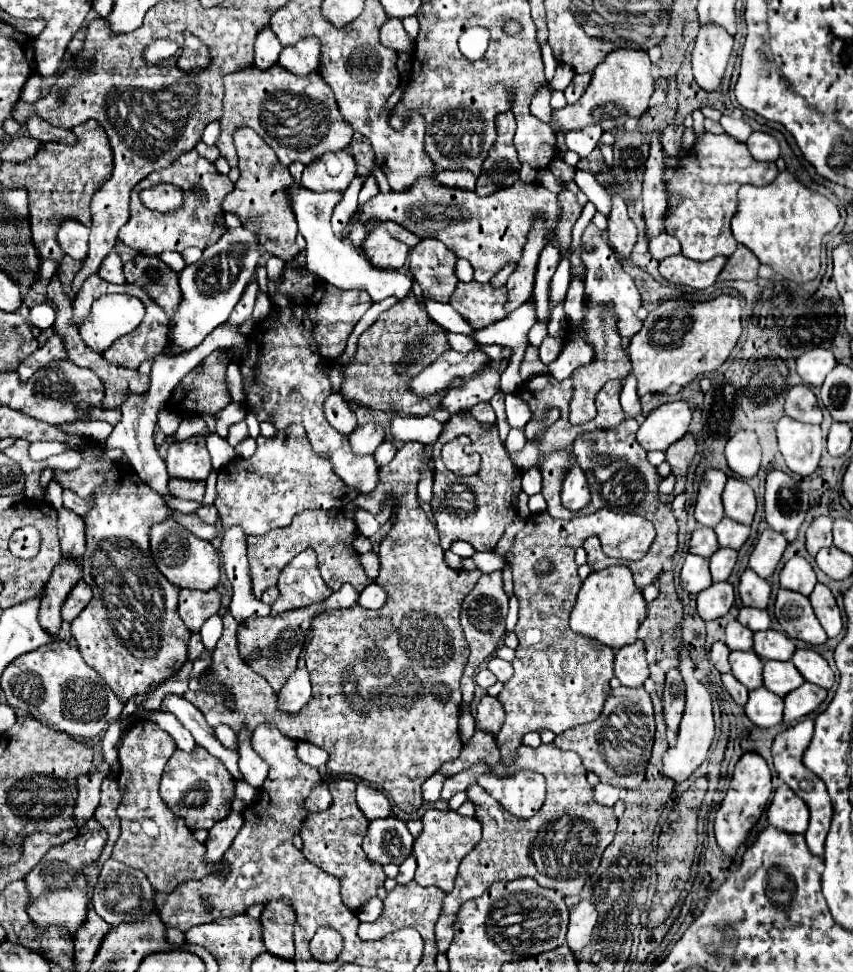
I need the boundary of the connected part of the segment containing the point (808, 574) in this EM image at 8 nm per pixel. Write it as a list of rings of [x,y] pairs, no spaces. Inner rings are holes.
[[[793,557],[781,569],[781,587],[797,591],[801,595],[811,595],[813,587],[817,585],[817,577],[813,567],[803,557]]]

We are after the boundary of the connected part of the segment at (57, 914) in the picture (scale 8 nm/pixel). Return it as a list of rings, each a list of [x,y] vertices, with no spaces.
[[[87,831],[77,835],[75,839],[61,843],[57,847],[51,847],[47,855],[53,855],[51,859],[41,859],[27,875],[25,875],[25,885],[31,895],[31,903],[27,907],[29,917],[39,925],[39,927],[49,927],[49,925],[61,925],[69,929],[71,935],[75,935],[77,927],[85,921],[87,915],[87,883],[81,867],[85,863],[95,861],[107,841],[107,831]]]

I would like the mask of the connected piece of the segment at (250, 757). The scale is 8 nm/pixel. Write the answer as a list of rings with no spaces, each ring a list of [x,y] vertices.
[[[241,727],[237,731],[237,749],[239,749],[239,767],[241,767],[241,773],[245,775],[245,781],[249,785],[253,785],[255,789],[261,789],[261,783],[265,781],[265,775],[269,771],[267,763],[253,751],[251,747],[251,731],[247,727]]]

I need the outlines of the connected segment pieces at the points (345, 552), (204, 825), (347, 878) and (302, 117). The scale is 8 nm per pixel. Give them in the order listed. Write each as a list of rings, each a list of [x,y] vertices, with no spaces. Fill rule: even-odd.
[[[303,511],[301,515],[297,515],[293,519],[293,523],[289,527],[283,529],[273,529],[265,535],[249,535],[247,537],[247,555],[249,555],[249,567],[251,567],[251,577],[253,577],[253,595],[257,599],[261,599],[261,593],[271,587],[277,585],[277,577],[283,571],[285,565],[291,563],[293,557],[297,557],[297,553],[305,551],[307,547],[311,547],[317,557],[319,557],[319,569],[321,575],[325,579],[325,583],[333,589],[339,591],[341,585],[351,583],[359,593],[369,585],[369,579],[365,577],[359,561],[357,561],[357,551],[353,549],[353,539],[357,537],[357,525],[355,521],[347,521],[343,517],[341,511]]]
[[[197,745],[191,753],[177,749],[165,765],[161,787],[161,799],[169,805],[169,809],[179,815],[191,831],[209,829],[213,823],[225,819],[231,813],[231,801],[235,797],[235,783],[225,765],[213,755],[209,755],[201,745]]]
[[[333,779],[333,783],[329,783],[333,805],[327,811],[307,815],[305,823],[301,825],[301,851],[305,859],[309,859],[313,865],[317,865],[329,875],[335,875],[341,881],[341,897],[351,911],[361,909],[371,897],[375,897],[377,887],[381,887],[385,881],[383,867],[377,863],[369,863],[365,851],[361,849],[369,819],[365,819],[365,815],[355,803],[355,787],[357,785],[351,779]]]
[[[273,65],[269,71],[249,67],[225,75],[225,101],[219,123],[221,135],[215,145],[221,151],[221,157],[225,157],[231,167],[238,166],[233,133],[239,127],[255,129],[257,135],[261,135],[261,139],[277,153],[279,161],[285,167],[293,161],[309,165],[313,159],[321,157],[327,151],[341,151],[353,137],[353,129],[349,123],[343,121],[331,87],[319,73],[295,77],[279,65]]]

